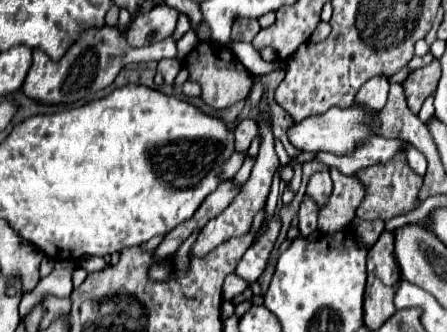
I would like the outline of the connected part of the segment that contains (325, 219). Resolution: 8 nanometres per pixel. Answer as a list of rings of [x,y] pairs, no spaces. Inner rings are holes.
[[[330,169],[332,181],[334,181],[334,191],[328,201],[328,205],[320,207],[320,217],[318,217],[318,231],[320,233],[334,233],[342,231],[350,221],[354,219],[356,207],[364,199],[364,185],[356,181],[356,177],[348,177],[338,173],[336,169]]]

